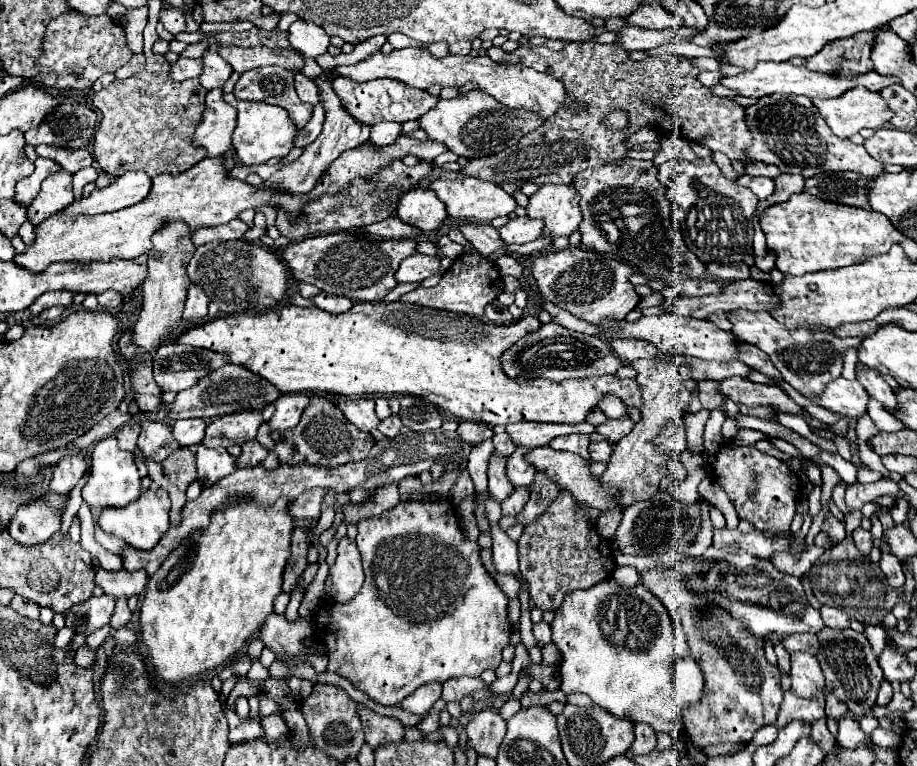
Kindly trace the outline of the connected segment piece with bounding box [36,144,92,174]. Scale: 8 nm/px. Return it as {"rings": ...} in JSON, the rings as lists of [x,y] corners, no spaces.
{"rings":[[[36,146],[36,154],[40,158],[50,158],[56,164],[60,164],[68,172],[78,172],[80,168],[92,166],[92,154],[88,150],[64,150],[54,146]]]}

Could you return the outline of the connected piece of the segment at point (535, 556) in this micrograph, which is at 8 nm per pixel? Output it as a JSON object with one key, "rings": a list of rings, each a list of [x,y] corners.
{"rings":[[[560,492],[558,498],[546,508],[546,512],[524,528],[517,545],[521,576],[528,580],[530,598],[542,610],[556,610],[562,604],[566,594],[578,588],[590,588],[606,580],[614,570],[614,556],[612,556],[610,542],[598,534],[596,526],[588,520],[584,510],[580,510],[580,506],[574,502],[574,498],[568,492]]]}

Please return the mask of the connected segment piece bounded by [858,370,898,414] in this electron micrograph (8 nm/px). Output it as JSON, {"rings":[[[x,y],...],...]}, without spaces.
{"rings":[[[864,372],[864,374],[858,374],[858,382],[866,388],[866,392],[874,398],[874,400],[878,400],[888,412],[892,412],[892,414],[896,414],[896,408],[898,408],[898,404],[896,404],[896,394],[894,394],[894,390],[886,384],[886,380],[878,374],[878,372]]]}

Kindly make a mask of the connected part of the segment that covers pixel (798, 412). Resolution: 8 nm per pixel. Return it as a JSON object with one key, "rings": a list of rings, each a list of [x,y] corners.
{"rings":[[[728,378],[720,382],[720,392],[728,396],[734,402],[740,402],[744,406],[776,406],[780,412],[790,414],[790,416],[800,416],[804,420],[812,418],[812,414],[794,402],[782,388],[776,384],[754,384],[748,378]]]}

